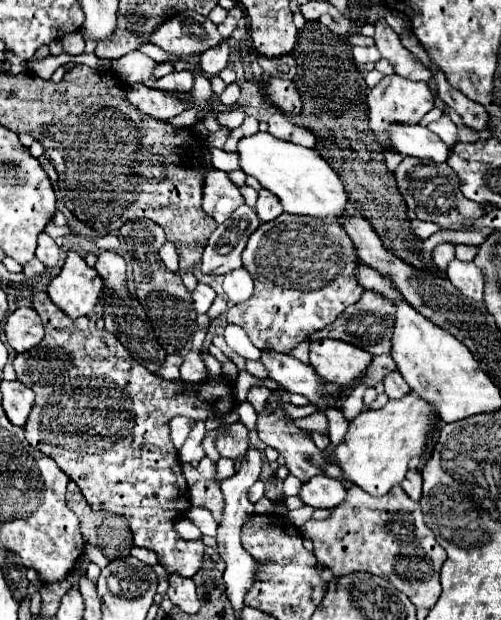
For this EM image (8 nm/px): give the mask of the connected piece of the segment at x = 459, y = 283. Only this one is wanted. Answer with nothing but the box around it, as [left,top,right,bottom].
[447,260,483,302]

